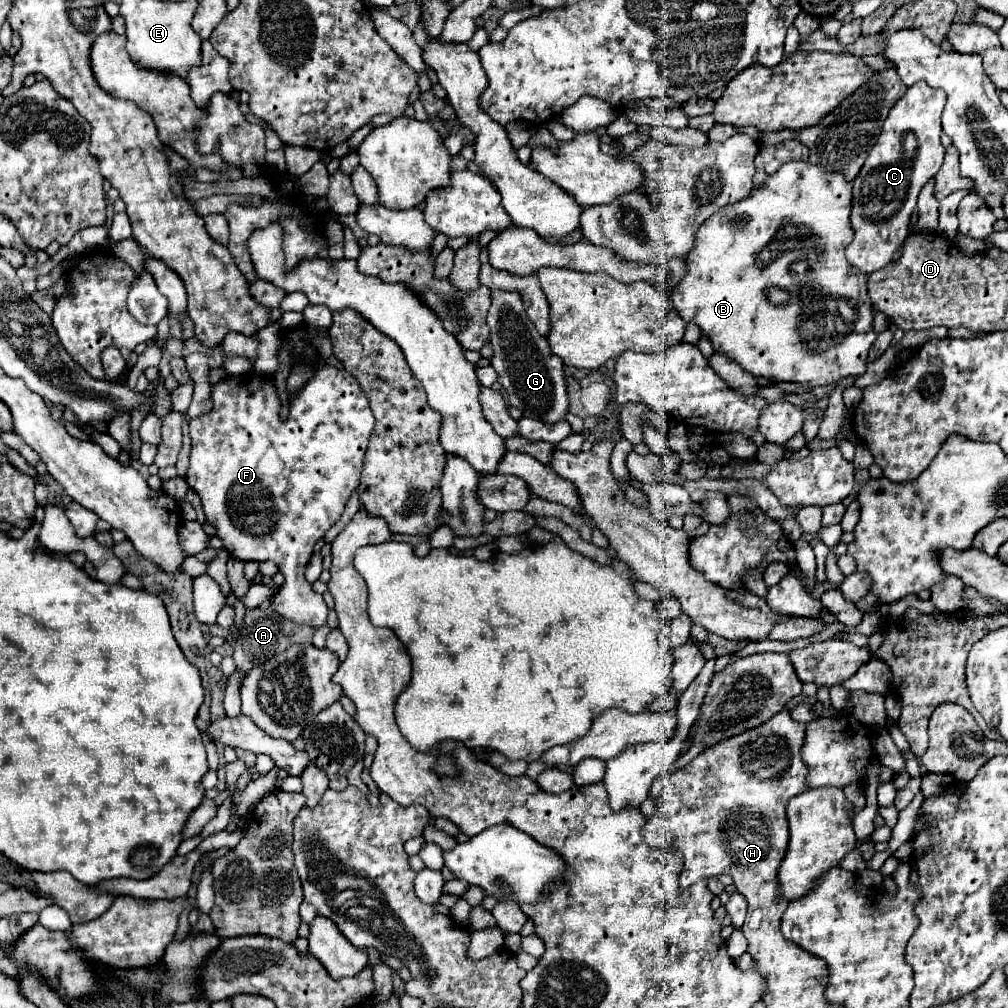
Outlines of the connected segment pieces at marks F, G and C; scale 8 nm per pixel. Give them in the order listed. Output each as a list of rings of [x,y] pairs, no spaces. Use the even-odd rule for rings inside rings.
[[[321,366],[321,370],[317,370],[313,374],[313,378],[292,395],[289,405],[289,418],[285,422],[279,420],[279,398],[277,398],[275,386],[273,386],[273,378],[259,376],[255,372],[243,374],[243,376],[229,376],[223,382],[215,384],[213,386],[213,410],[189,422],[189,434],[191,434],[193,448],[191,448],[191,464],[189,464],[189,472],[187,472],[187,484],[201,496],[207,522],[217,530],[217,536],[223,540],[225,550],[233,558],[243,560],[243,562],[267,562],[267,560],[271,560],[279,566],[279,572],[285,574],[285,582],[277,590],[277,594],[273,596],[271,610],[277,612],[281,618],[287,618],[287,620],[291,620],[299,626],[309,626],[313,630],[319,630],[321,626],[327,624],[327,606],[323,602],[323,596],[313,592],[311,584],[305,580],[305,566],[307,566],[307,562],[313,554],[317,540],[323,538],[325,532],[339,520],[339,516],[343,514],[347,498],[359,486],[361,468],[363,468],[363,454],[367,450],[367,440],[369,440],[371,430],[373,430],[373,414],[371,414],[371,408],[369,408],[367,394],[363,392],[359,380],[353,378],[347,370],[339,370],[339,368],[333,368],[333,366]]]
[[[497,290],[497,292],[491,292],[491,298],[493,298],[493,302],[491,302],[491,308],[487,312],[487,324],[491,328],[491,344],[495,350],[491,366],[497,370],[499,382],[509,394],[509,404],[515,406],[517,410],[521,410],[523,416],[527,416],[527,418],[531,416],[531,418],[535,418],[539,422],[547,422],[547,424],[561,422],[569,412],[569,392],[567,392],[567,380],[563,374],[561,358],[549,350],[547,338],[541,336],[537,332],[535,324],[527,318],[523,302],[521,302],[517,292]]]
[[[917,82],[911,88],[907,88],[903,98],[899,98],[895,102],[895,106],[891,108],[875,146],[871,148],[861,172],[853,180],[851,226],[855,230],[855,238],[845,248],[845,256],[851,266],[859,268],[865,274],[875,272],[893,260],[895,252],[899,250],[899,246],[903,244],[903,240],[909,234],[909,220],[911,220],[911,214],[915,212],[917,196],[919,196],[923,184],[929,178],[933,178],[943,164],[945,148],[939,142],[939,134],[941,134],[941,112],[945,106],[945,98],[947,96],[943,94],[943,90],[931,88],[931,86],[927,86],[927,82]]]

